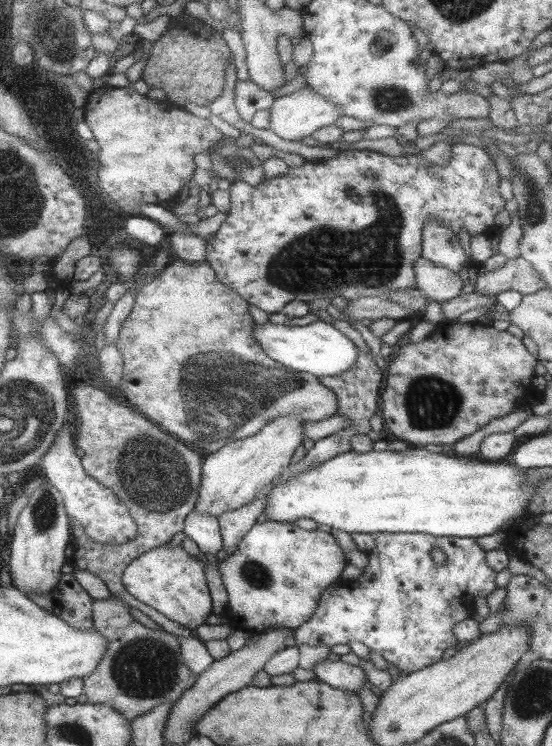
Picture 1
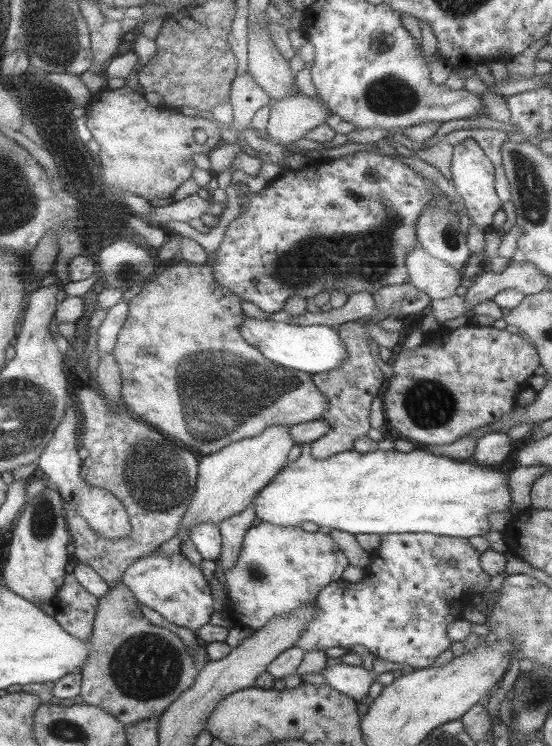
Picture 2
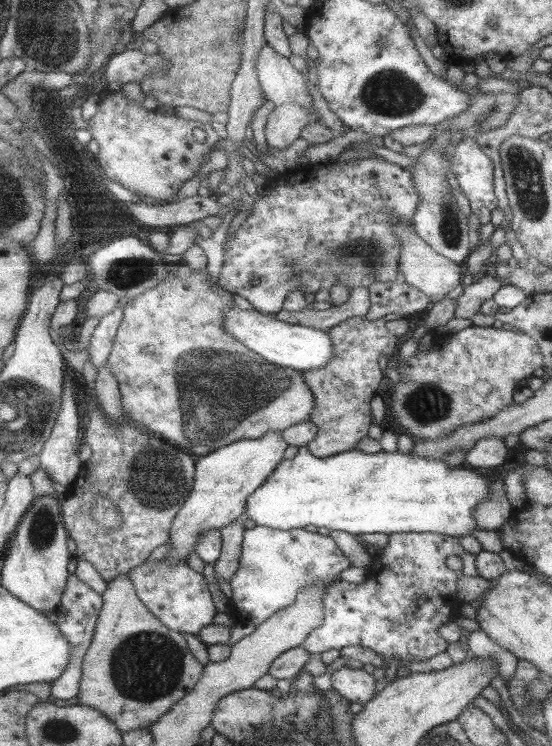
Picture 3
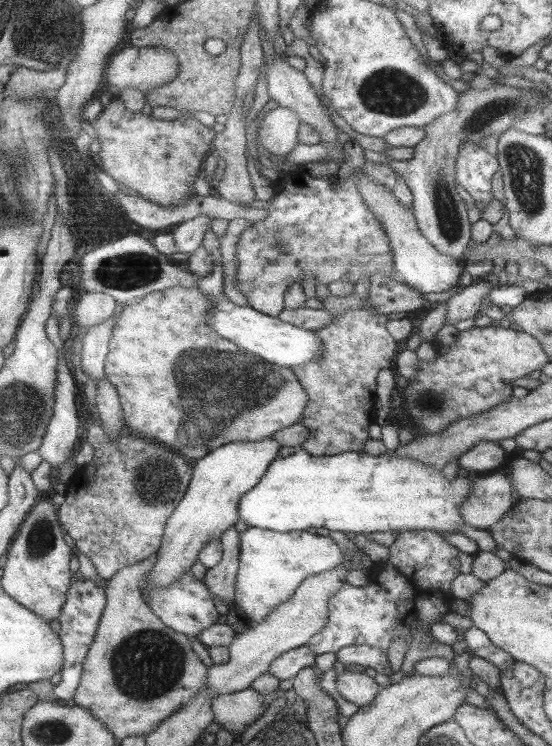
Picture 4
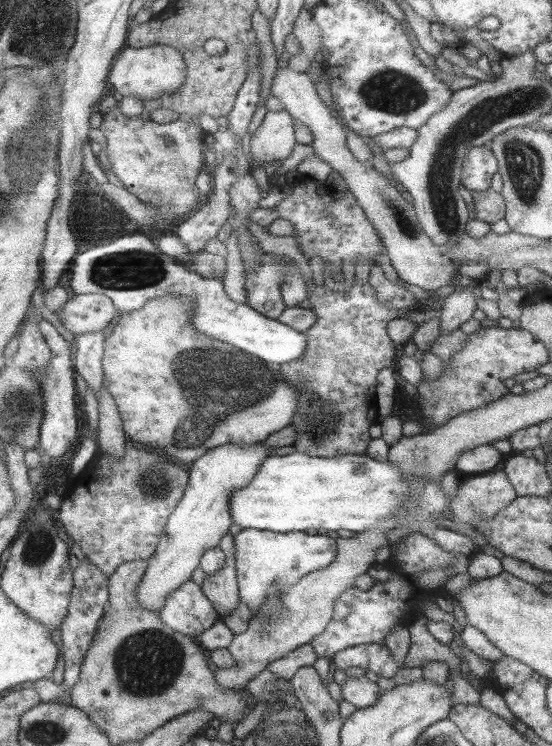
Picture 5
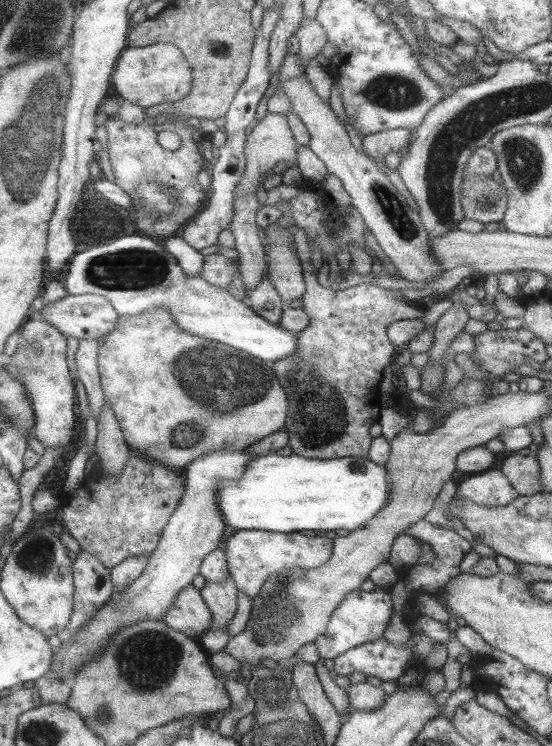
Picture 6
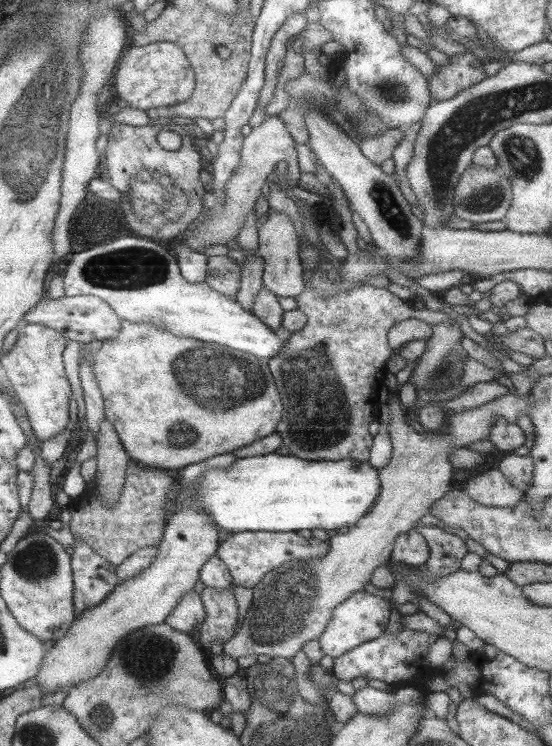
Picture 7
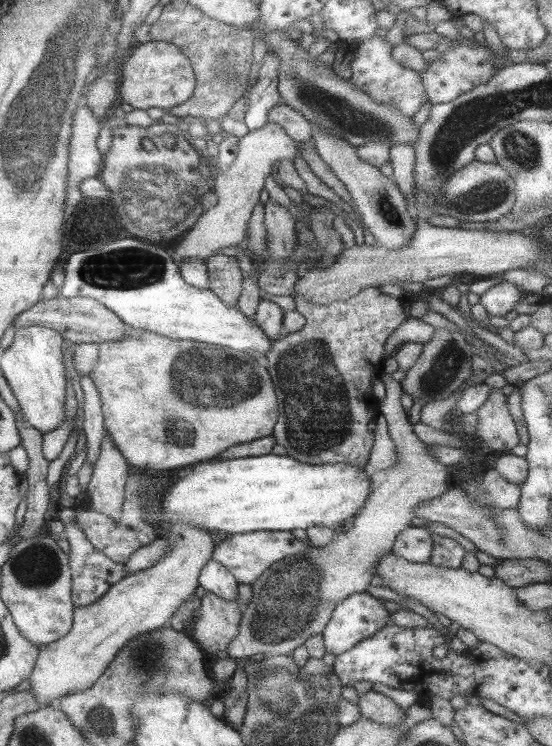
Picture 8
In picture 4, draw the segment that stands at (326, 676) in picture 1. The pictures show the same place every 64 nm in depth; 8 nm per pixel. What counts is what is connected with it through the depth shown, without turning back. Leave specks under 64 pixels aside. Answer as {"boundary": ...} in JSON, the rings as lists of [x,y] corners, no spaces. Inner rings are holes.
{"boundary":[[[345,671],[336,677],[339,693],[347,700],[360,707],[371,704],[381,692],[381,686],[375,678],[364,672]]]}

